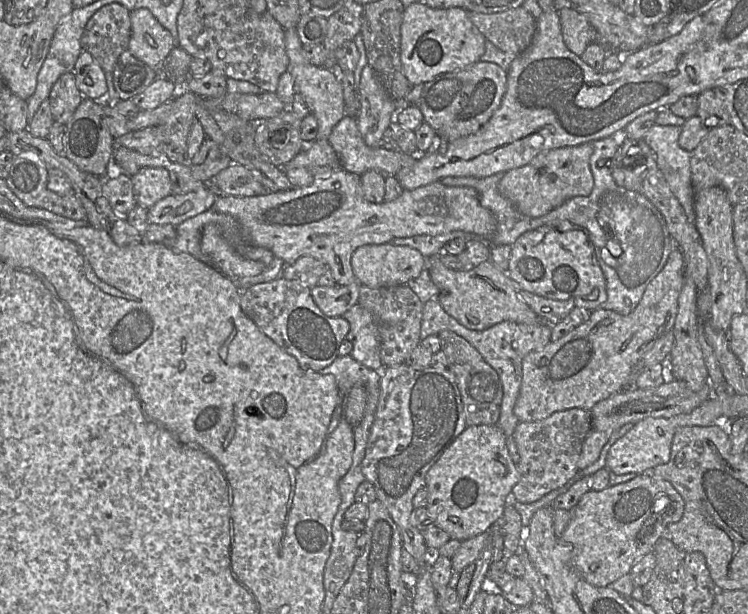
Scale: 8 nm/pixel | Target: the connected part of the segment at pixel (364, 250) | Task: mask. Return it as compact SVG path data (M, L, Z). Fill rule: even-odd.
M390 242L363 245L352 254L351 265L357 282L370 288L407 284L426 268L426 259L419 250L410 246L398 246Z

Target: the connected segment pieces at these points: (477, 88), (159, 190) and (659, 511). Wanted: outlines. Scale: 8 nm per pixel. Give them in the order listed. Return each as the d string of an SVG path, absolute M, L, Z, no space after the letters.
M479 61L425 83L416 106L438 137L450 142L479 131L499 108L506 87L505 70L493 62Z
M142 168L131 177L137 203L147 210L173 192L170 174L165 168Z
M643 473L601 491L592 489L585 493L571 511L571 519L560 539L572 546L572 566L587 583L596 587L610 587L614 581L629 574L641 557L653 551L658 539L667 535L667 526L678 522L684 510L685 501L670 482Z

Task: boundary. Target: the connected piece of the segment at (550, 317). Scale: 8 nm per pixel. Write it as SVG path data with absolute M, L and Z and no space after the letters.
M519 289L521 299L546 323L555 325L563 320L576 306L574 300L558 300L539 296Z

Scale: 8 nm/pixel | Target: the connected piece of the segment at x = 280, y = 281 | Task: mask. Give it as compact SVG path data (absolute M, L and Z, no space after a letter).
M280 276L241 291L241 308L245 315L285 352L294 356L303 369L319 372L339 356L339 346L346 339L350 325L342 316L326 316L314 302L311 288Z

